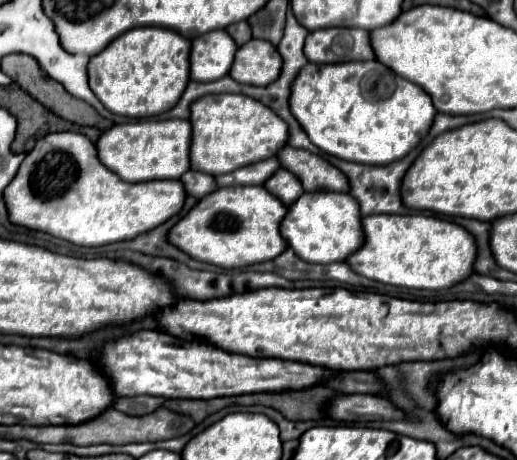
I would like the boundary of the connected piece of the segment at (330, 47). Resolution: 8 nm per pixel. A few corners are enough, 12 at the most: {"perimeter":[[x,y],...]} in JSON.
{"perimeter":[[311,31],[305,57],[319,65],[377,59],[369,31]]}

